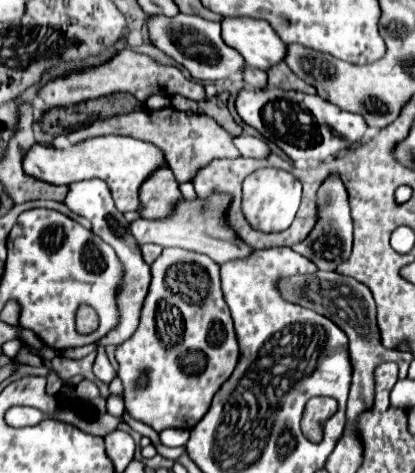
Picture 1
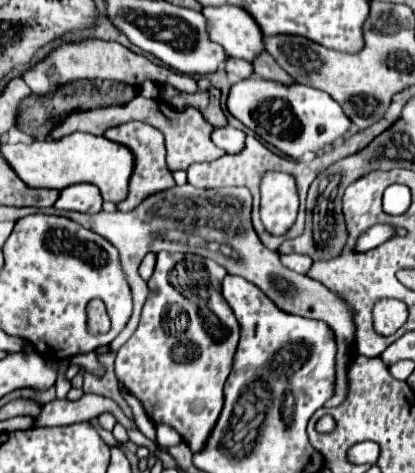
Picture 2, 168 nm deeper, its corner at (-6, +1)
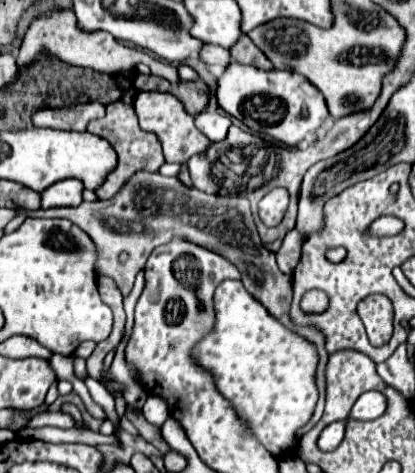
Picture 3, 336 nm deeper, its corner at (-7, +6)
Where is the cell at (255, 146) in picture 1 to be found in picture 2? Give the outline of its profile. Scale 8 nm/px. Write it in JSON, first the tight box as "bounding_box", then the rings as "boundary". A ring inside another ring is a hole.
{"bounding_box":[210,125,244,153],"boundary":[[[226,125],[226,127],[218,127],[212,131],[210,139],[214,141],[216,147],[220,147],[226,153],[238,153],[242,151],[242,143],[244,143],[244,133]]]}

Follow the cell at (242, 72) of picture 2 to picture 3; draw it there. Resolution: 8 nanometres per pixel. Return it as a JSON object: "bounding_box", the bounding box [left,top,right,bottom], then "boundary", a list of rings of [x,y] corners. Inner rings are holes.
{"bounding_box":[199,44,233,74],"boundary":[[[205,44],[203,50],[199,52],[199,56],[213,70],[213,74],[221,74],[233,62],[233,58],[231,58],[231,54],[229,54],[227,48],[213,46],[213,44]]]}

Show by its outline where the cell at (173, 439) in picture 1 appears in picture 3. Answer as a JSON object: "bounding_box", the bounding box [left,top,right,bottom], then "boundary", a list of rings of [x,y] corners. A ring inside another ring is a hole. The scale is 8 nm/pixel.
{"bounding_box":[141,396,169,426],"boundary":[[[149,396],[145,406],[141,408],[143,410],[143,416],[147,418],[147,422],[155,424],[155,426],[163,426],[165,420],[169,418],[169,408],[167,408],[167,402],[159,396]]]}

